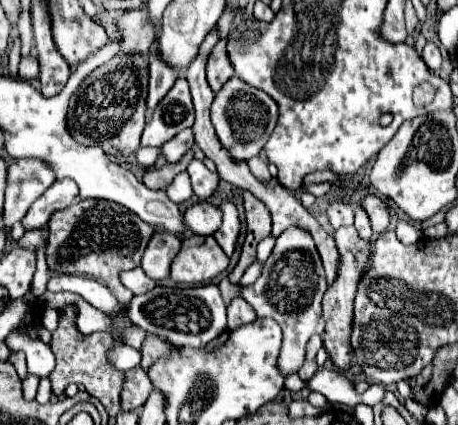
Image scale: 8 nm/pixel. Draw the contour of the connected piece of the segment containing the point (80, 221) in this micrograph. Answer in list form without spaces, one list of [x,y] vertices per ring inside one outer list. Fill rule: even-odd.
[[[83,201],[57,211],[49,219],[49,239],[47,239],[47,265],[55,275],[89,275],[103,281],[115,295],[119,305],[127,307],[133,293],[127,291],[119,279],[121,271],[135,269],[141,265],[141,255],[153,235],[153,227],[143,223],[127,207],[111,201]]]

